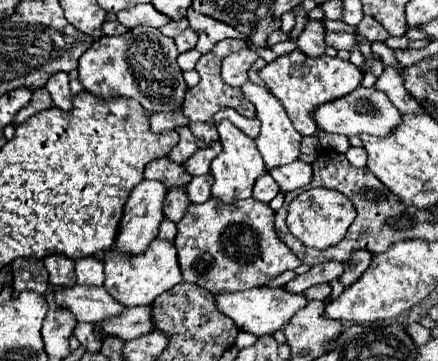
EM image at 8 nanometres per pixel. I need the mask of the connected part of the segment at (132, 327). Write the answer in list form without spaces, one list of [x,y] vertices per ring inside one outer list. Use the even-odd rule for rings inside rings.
[[[135,307],[135,309],[125,309],[123,317],[115,317],[115,321],[105,321],[101,323],[105,335],[115,335],[121,337],[123,341],[141,337],[145,333],[153,331],[153,321],[151,321],[151,307]]]

